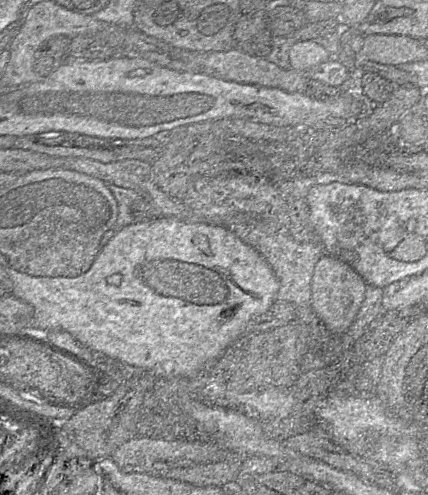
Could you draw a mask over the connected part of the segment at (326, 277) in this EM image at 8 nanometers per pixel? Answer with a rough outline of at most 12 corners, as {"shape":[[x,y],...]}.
{"shape":[[327,253],[311,280],[311,302],[330,333],[349,328],[365,280]]}

